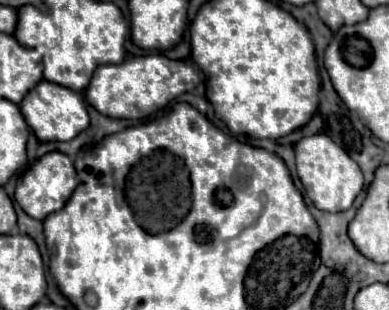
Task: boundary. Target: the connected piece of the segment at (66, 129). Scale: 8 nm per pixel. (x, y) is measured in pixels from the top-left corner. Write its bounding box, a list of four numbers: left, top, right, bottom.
[19,80,89,142]

